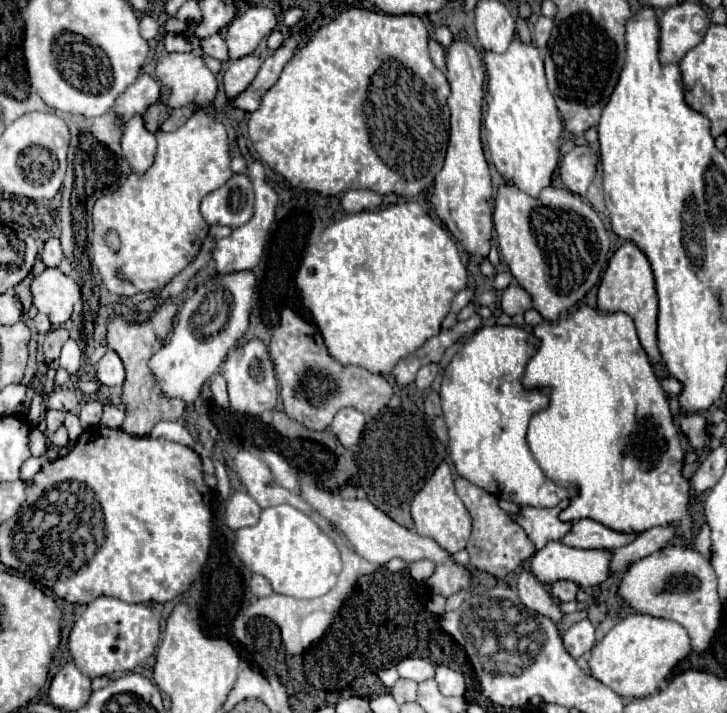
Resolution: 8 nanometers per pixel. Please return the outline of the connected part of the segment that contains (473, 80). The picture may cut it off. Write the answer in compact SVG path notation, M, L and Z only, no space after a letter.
M454 41L446 55L448 83L452 95L448 107L452 113L450 143L442 171L434 179L432 205L436 215L446 223L448 231L476 261L488 255L492 241L492 181L488 163L480 143L480 119L482 119L482 97L484 97L484 67L480 67L480 53L466 41Z

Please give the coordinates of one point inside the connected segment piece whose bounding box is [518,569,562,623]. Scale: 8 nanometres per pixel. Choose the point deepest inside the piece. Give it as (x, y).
(533, 594)

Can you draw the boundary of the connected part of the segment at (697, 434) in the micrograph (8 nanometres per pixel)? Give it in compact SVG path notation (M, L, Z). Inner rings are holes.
M680 415L676 425L680 425L680 429L686 433L692 449L704 451L708 447L708 435L704 433L706 419L702 415Z

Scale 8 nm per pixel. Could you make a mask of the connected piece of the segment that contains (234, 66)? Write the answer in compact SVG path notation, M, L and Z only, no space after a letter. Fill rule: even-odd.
M246 55L236 61L230 61L230 65L224 73L224 79L222 79L226 97L234 99L238 93L242 93L256 77L260 65L262 65L262 61L256 55Z

